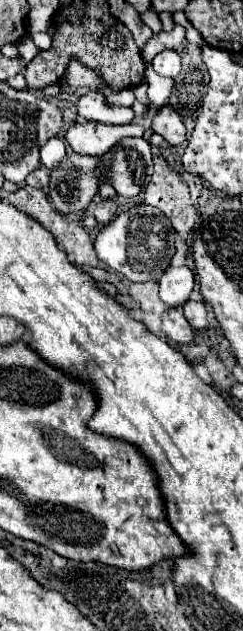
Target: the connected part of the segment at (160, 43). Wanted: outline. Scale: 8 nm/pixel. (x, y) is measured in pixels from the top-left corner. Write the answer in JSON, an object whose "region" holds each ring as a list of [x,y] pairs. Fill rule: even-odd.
{"region":[[[174,25],[172,31],[160,31],[160,33],[156,33],[148,41],[148,45],[144,47],[144,61],[150,63],[164,49],[176,49],[184,41],[184,37],[186,37],[186,33],[184,33],[184,27],[180,27],[180,25]]]}

